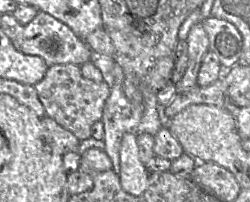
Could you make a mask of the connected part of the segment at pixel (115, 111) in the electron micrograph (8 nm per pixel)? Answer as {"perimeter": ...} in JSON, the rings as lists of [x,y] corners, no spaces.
{"perimeter":[[[115,63],[114,84],[106,100],[101,121],[104,125],[104,151],[112,161],[112,170],[120,174],[120,149],[123,135],[135,133],[143,114],[143,104],[132,106],[122,89],[123,71]]]}

